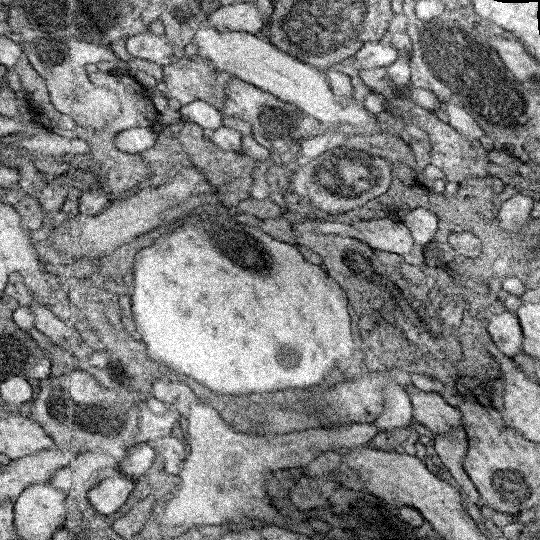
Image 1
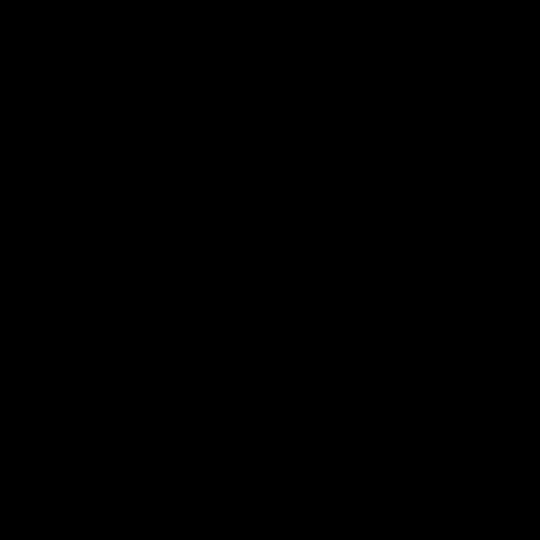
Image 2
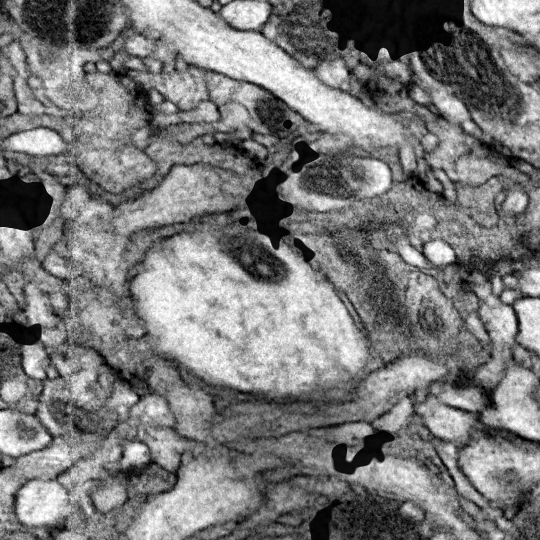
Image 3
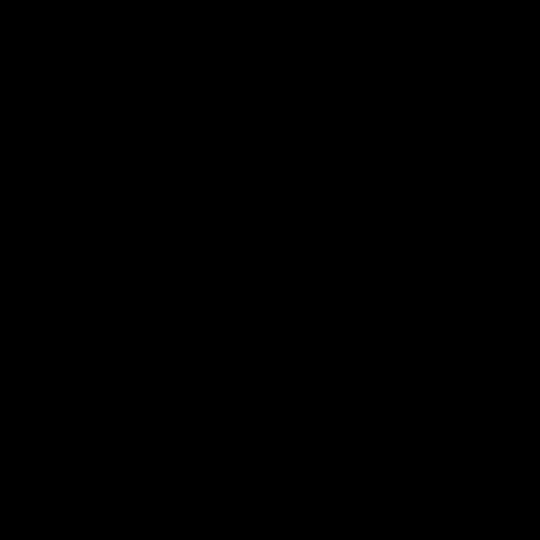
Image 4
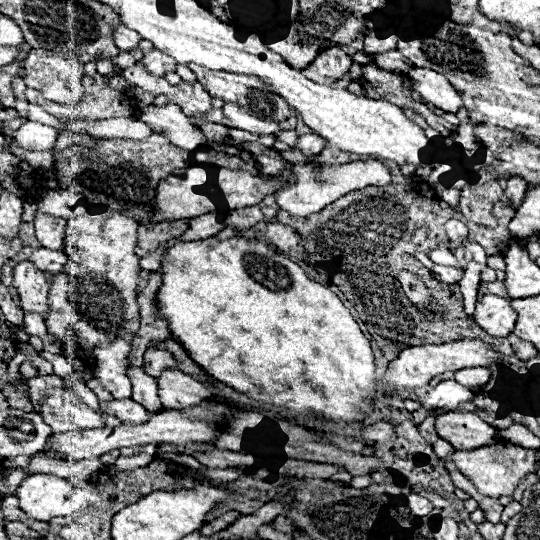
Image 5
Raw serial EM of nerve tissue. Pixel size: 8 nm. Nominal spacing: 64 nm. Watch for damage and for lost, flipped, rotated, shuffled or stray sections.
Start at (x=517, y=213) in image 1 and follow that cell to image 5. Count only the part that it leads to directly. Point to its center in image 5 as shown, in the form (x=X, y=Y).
(x=515, y=190)

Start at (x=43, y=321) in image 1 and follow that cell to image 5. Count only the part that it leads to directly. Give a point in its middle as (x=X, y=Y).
(x=32, y=285)

